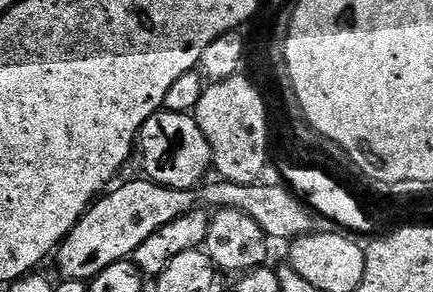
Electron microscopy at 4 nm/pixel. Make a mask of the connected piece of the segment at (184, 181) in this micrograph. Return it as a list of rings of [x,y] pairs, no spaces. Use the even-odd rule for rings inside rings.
[[[164,108],[149,116],[139,133],[138,149],[143,150],[143,170],[148,179],[159,182],[174,190],[194,190],[208,177],[213,166],[213,155],[205,132],[190,113],[178,114],[175,110]]]

